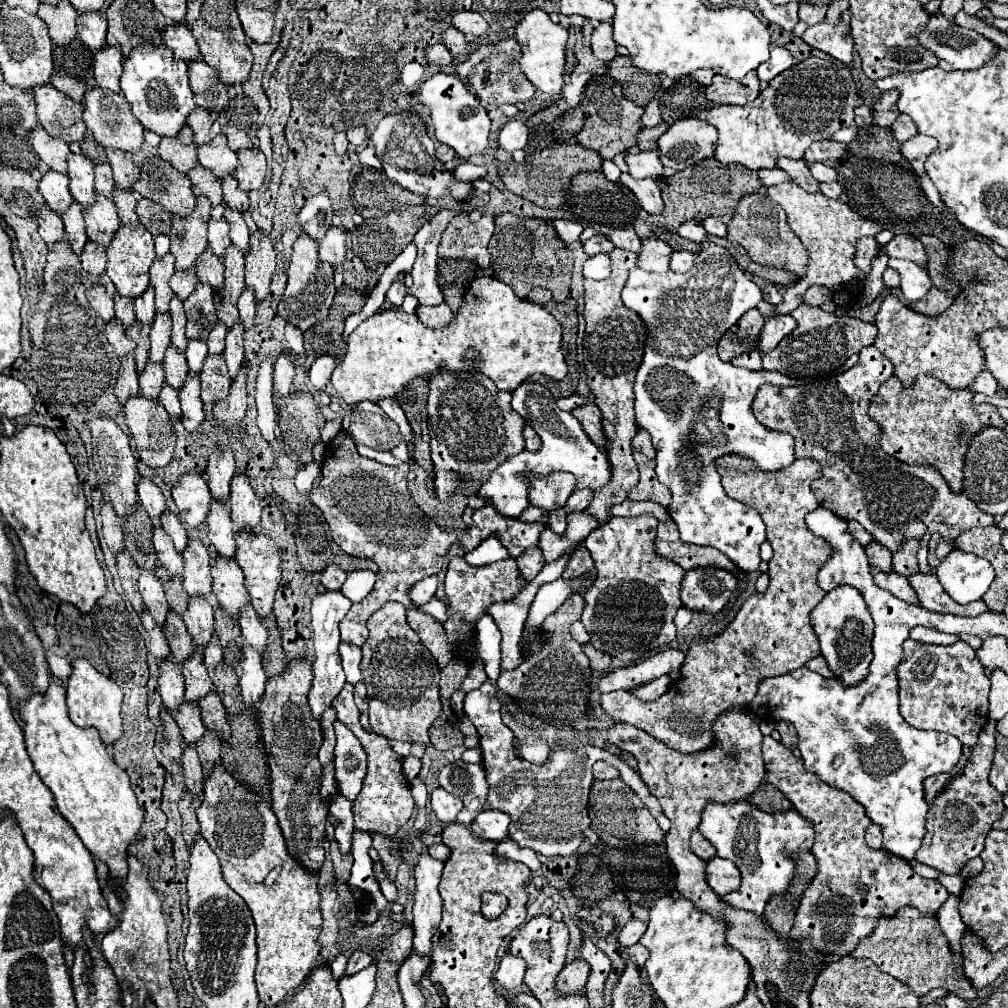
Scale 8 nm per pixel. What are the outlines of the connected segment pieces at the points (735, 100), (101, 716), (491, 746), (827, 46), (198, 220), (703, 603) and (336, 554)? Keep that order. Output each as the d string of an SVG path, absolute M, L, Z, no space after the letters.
M750 71L744 79L730 79L716 75L712 85L706 89L706 97L718 105L746 105L752 103L760 93L760 81L756 71Z
M76 659L72 663L72 675L68 677L68 711L70 719L78 727L96 727L102 741L106 745L114 743L122 735L122 719L120 719L120 705L122 705L122 689L110 681L104 673L94 669L86 659Z
M484 683L482 687L470 691L464 699L464 713L476 725L480 735L482 749L482 765L488 781L488 799L484 809L498 809L512 817L508 837L516 841L518 847L530 847L540 855L572 855L580 849L584 841L584 833L590 827L588 817L588 795L592 787L592 765L598 759L614 759L612 765L620 771L620 779L640 797L640 801L650 809L650 813L660 823L662 831L668 833L670 819L664 815L658 799L648 791L638 771L628 767L614 753L594 747L580 745L576 749L558 747L550 753L550 761L546 765L534 765L524 759L514 757L514 733L500 719L500 701L496 697L496 687L492 683Z
M848 13L842 15L842 25L838 25L838 27L828 25L828 23L812 25L812 27L806 29L802 39L808 45L812 45L814 49L828 53L842 63L850 63L854 41L846 35L846 29L848 29Z
M196 197L196 209L190 217L172 217L172 255L176 257L176 271L192 269L198 255L208 247L206 231L210 221L210 201L206 197Z
M694 569L684 577L682 603L692 611L718 613L736 589L738 579L732 573L722 569Z
M298 497L300 499L300 509L296 511L296 529L294 529L294 537L296 537L296 547L298 547L298 561L302 563L304 571L308 575L312 573L322 573L330 563L336 563L338 567L342 567L346 573L350 573L355 570L368 569L378 572L378 566L374 561L370 559L358 559L358 557L352 557L348 553L342 553L342 549L332 541L332 535L330 535L330 527L326 523L326 519L322 517L320 509L306 497Z

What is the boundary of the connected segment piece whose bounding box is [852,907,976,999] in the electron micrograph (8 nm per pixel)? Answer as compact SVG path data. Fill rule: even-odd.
M914 907L900 909L894 917L882 919L882 923L878 923L878 929L874 929L872 937L866 937L866 941L858 943L858 949L854 949L852 957L872 959L882 973L888 973L894 979L902 981L918 997L926 995L936 987L944 987L962 999L976 997L976 991L970 989L970 981L966 981L966 975L962 971L962 957L956 957L950 951L946 937L940 933L936 915L922 915Z

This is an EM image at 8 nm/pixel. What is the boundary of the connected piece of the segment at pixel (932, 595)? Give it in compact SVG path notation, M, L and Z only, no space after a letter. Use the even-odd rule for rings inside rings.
M916 573L914 577L908 577L910 585L914 585L914 591L918 593L918 599L922 601L922 607L930 609L930 611L938 611L938 613L952 613L952 615L962 615L962 617L974 617L980 613L986 613L990 609L986 609L986 603L980 601L972 601L968 605L958 605L938 583L936 575L924 575L924 573Z

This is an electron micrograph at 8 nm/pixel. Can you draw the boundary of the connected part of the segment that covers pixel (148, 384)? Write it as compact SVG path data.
M148 361L146 369L140 373L140 395L152 403L158 403L158 395L164 385L164 369L162 365L154 365Z

